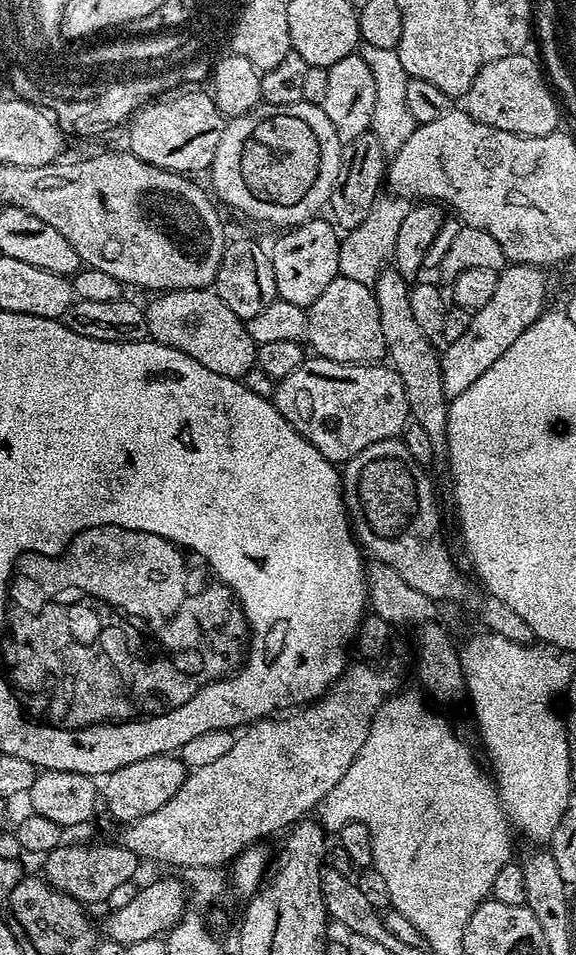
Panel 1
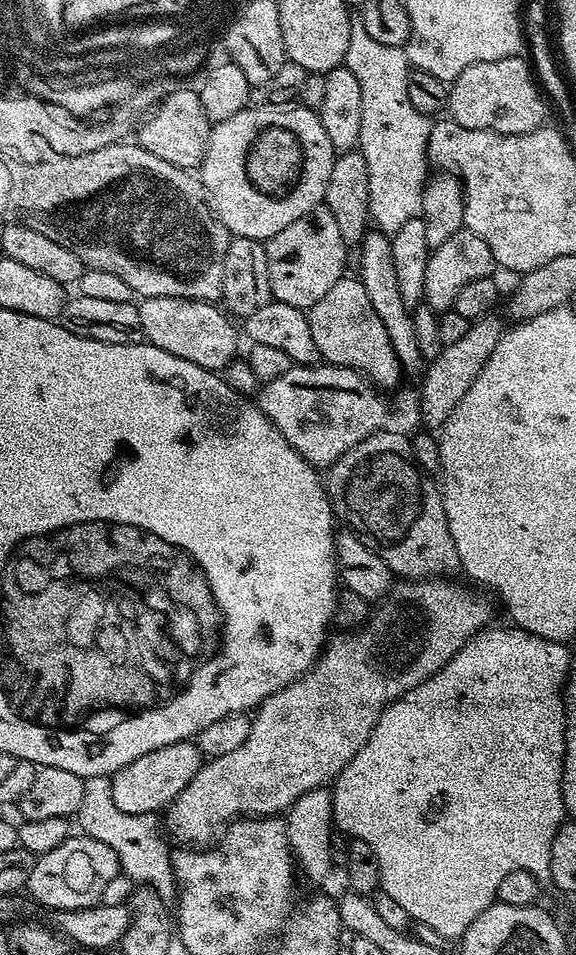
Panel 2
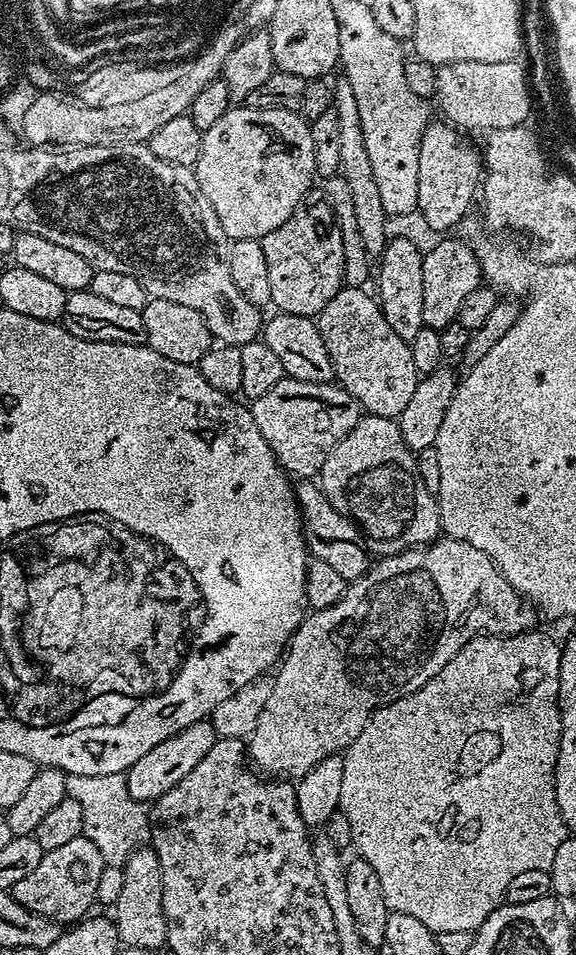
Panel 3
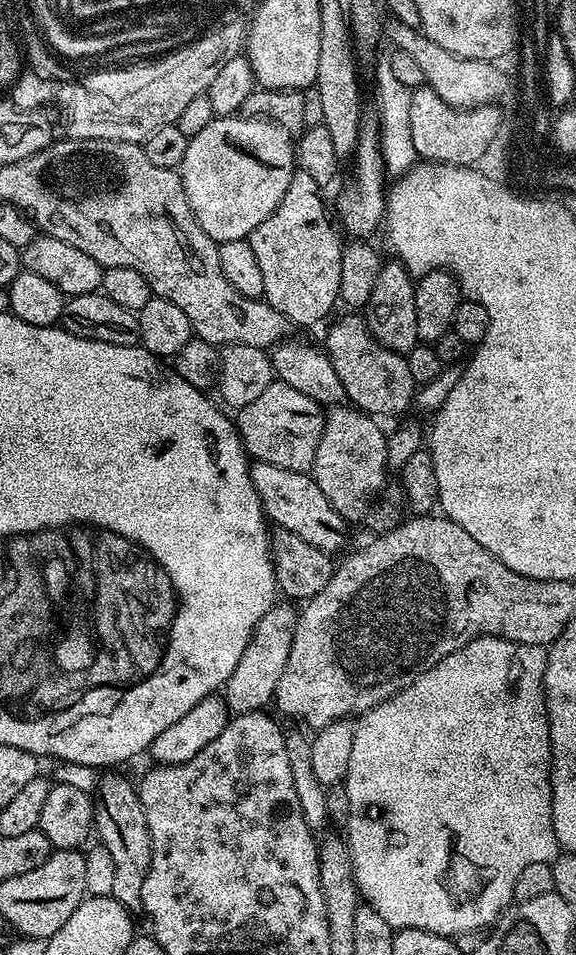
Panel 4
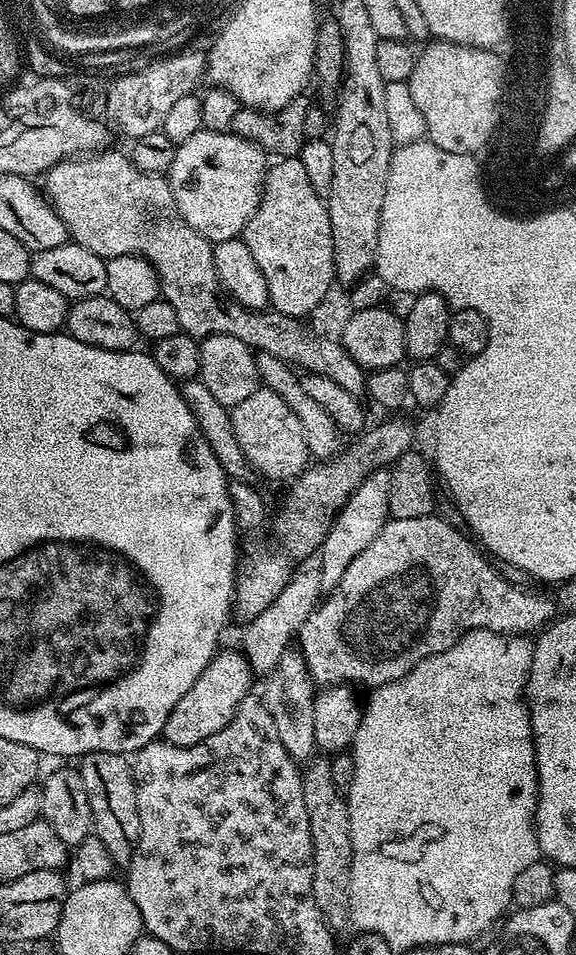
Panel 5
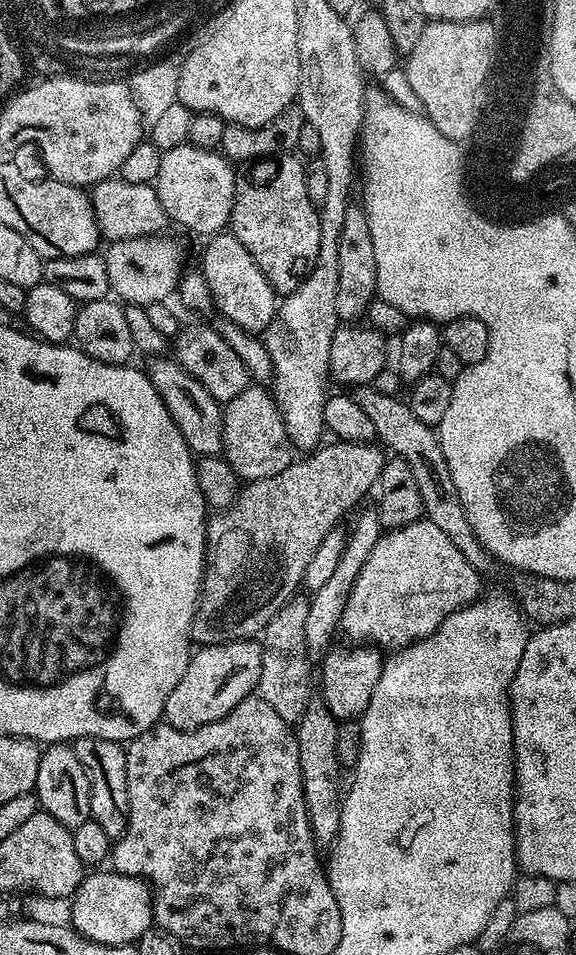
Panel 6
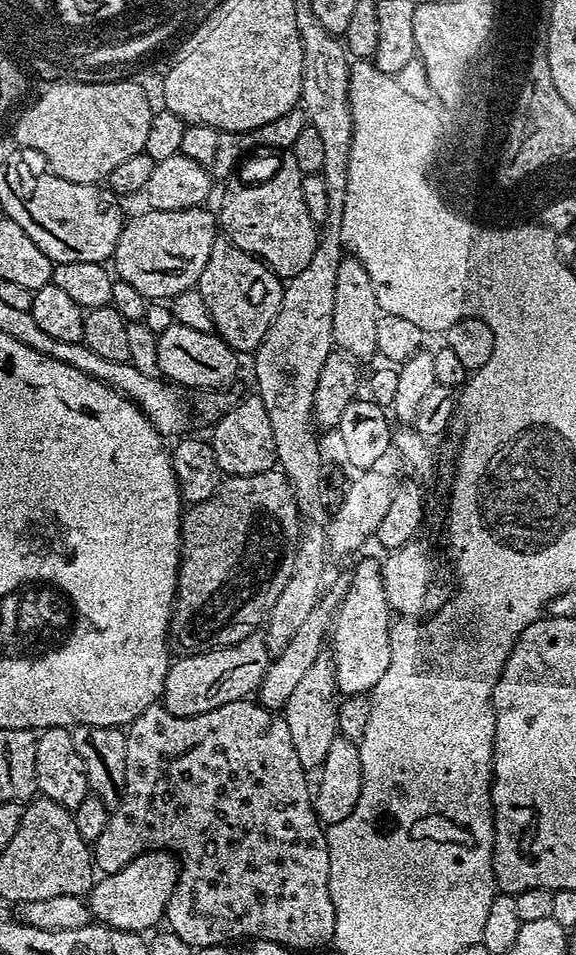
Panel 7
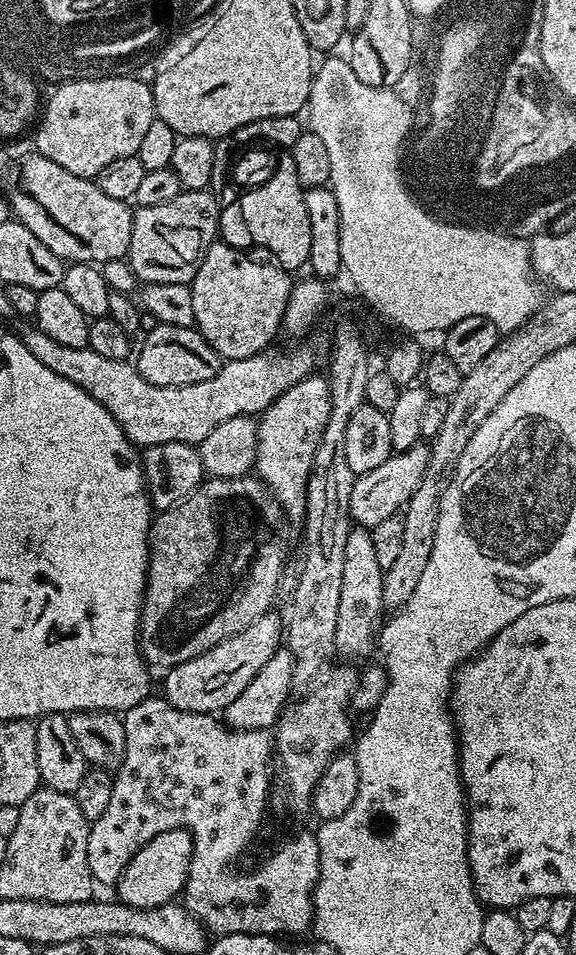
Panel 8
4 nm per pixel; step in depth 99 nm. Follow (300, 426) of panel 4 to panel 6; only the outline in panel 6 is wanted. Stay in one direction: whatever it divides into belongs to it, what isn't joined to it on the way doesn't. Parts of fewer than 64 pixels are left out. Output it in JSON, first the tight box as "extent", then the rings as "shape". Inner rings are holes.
{"extent":[222,386,294,482],"shape":[[[250,386],[238,394],[238,398],[227,401],[223,405],[224,425],[222,426],[222,442],[224,443],[223,459],[235,470],[241,481],[251,482],[262,478],[274,478],[274,474],[282,474],[286,466],[294,463],[294,445],[286,430],[286,422],[276,405],[276,397],[267,387]]]}

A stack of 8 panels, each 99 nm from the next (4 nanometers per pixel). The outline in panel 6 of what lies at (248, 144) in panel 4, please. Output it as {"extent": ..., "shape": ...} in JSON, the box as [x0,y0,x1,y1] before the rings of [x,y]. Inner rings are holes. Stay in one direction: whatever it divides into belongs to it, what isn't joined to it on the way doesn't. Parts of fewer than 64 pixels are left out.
{"extent":[154,144,238,238],"shape":[[[193,144],[174,146],[174,150],[162,155],[162,166],[158,166],[158,178],[154,187],[158,202],[173,225],[181,224],[203,238],[211,238],[229,227],[232,207],[236,197],[238,179],[233,161],[219,151],[199,148]]]}

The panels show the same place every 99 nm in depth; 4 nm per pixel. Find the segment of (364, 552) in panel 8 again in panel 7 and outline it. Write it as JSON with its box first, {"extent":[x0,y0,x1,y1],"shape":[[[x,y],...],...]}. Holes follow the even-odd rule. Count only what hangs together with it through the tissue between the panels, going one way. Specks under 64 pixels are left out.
{"extent":[330,559,390,696],"shape":[[[379,559],[360,560],[352,568],[348,593],[335,605],[330,627],[330,651],[336,671],[336,690],[344,696],[363,696],[378,686],[378,678],[390,666],[390,609]]]}

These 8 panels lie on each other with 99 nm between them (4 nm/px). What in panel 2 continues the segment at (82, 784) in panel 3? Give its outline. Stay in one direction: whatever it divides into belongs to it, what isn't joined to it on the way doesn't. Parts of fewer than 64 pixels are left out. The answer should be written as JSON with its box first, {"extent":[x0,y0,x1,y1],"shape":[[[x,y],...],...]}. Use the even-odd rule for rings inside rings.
{"extent":[76,776,178,904],"shape":[[[89,776],[84,782],[82,805],[77,812],[76,822],[79,822],[83,835],[105,843],[118,854],[121,873],[130,877],[133,883],[152,887],[166,904],[175,901],[178,893],[171,851],[156,835],[160,832],[160,818],[157,813],[126,814],[114,803],[111,779],[106,776]]]}

